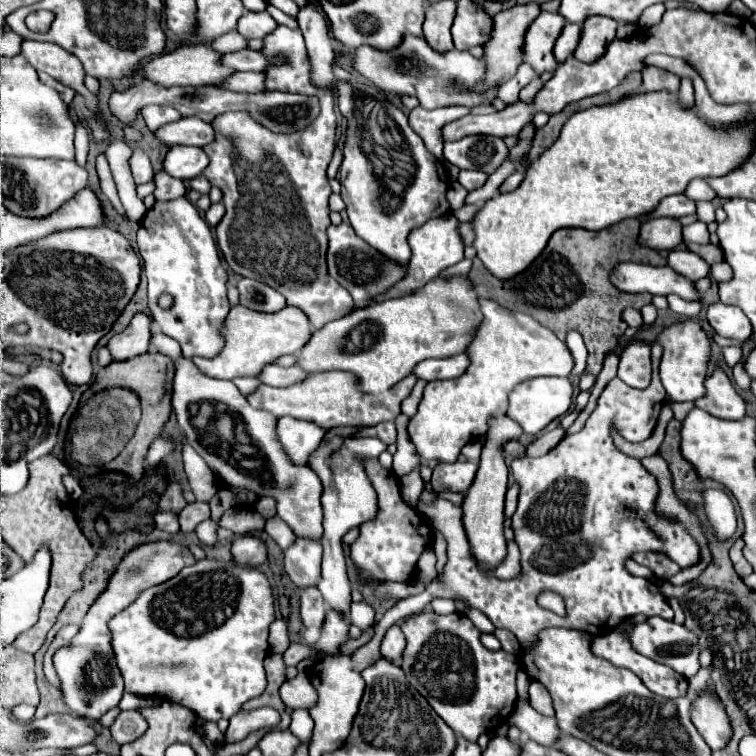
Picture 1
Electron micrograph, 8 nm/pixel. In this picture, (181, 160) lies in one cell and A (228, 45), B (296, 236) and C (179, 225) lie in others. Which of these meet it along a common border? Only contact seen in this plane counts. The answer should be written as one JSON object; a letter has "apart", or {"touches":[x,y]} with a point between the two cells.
{"A":"apart","B":{"touches":[208,159]},"C":"apart"}

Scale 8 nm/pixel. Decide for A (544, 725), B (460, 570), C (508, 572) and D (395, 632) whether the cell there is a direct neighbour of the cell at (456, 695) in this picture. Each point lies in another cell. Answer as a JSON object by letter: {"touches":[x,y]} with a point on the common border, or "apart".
{"A":{"touches":[512,710]},"B":{"touches":[413,615]},"C":"apart","D":{"touches":[405,642]}}

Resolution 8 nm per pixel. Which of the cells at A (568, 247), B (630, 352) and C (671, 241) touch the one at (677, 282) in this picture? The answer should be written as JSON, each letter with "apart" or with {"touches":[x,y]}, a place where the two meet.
{"A":{"touches":[621,289]},"B":"apart","C":"apart"}

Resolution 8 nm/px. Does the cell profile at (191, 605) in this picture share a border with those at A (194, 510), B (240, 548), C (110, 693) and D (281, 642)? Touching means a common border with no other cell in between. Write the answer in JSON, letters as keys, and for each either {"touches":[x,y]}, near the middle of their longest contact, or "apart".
{"A":"apart","B":{"touches":[242,565]},"C":{"touches":[127,607]},"D":{"touches":[268,636]}}

